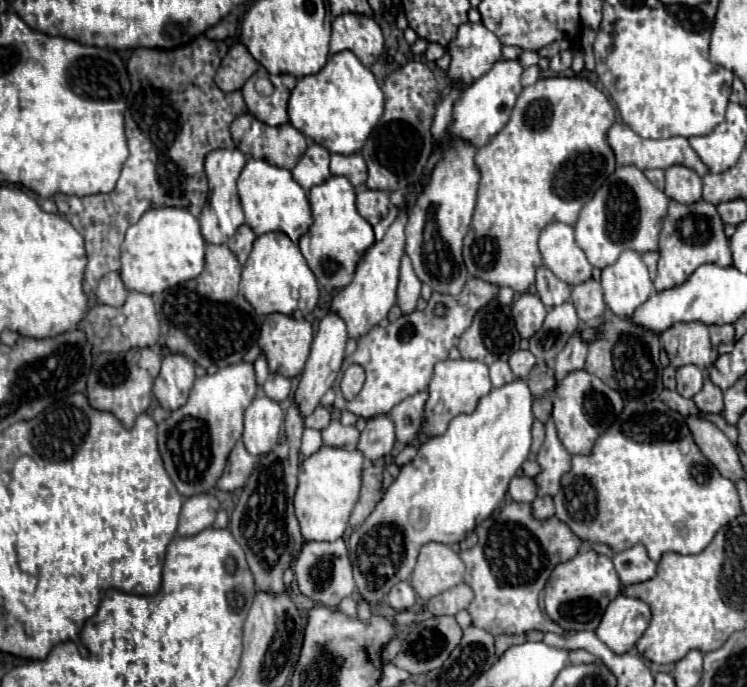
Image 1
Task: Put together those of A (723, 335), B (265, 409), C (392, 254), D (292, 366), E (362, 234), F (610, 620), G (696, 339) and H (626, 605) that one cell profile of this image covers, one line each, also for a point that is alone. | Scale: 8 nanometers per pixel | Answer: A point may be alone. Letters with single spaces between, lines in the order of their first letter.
A
B
C
D
E
F H
G

